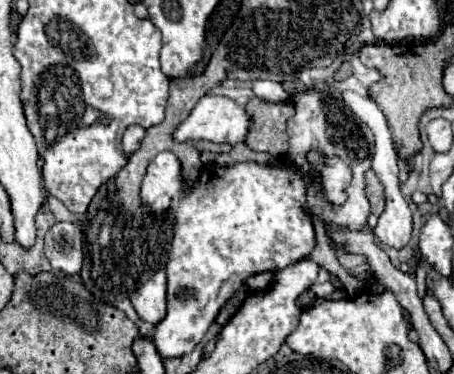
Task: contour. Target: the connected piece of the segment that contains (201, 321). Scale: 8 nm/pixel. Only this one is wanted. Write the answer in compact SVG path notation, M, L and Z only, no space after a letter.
M312 149L308 155L306 155L306 161L308 161L308 173L300 173L300 169L286 157L276 157L274 163L270 165L260 165L260 163L252 163L252 161L242 161L242 163L236 163L232 167L218 167L218 165L204 165L200 169L200 175L198 179L194 181L188 181L182 177L182 165L178 161L178 157L170 151L164 151L160 155L156 155L152 159L152 163L148 165L148 171L142 179L142 185L140 185L140 201L142 201L142 207L146 209L146 213L156 213L156 215L164 215L164 213L170 213L172 219L174 219L174 237L172 237L172 247L170 247L170 257L168 257L168 263L166 263L166 275L168 275L168 313L166 317L156 325L156 333L154 333L154 343L160 351L160 355L164 357L182 357L186 353L190 353L200 341L202 337L206 335L208 327L212 325L212 321L216 319L218 311L228 303L228 299L244 285L244 281L256 273L264 273L264 271L278 271L278 269L286 269L290 265L296 265L298 261L304 261L316 247L316 233L314 233L314 221L312 221L312 215L308 213L306 209L306 197L308 197L308 189L310 185L316 185L322 193L322 197L326 197L328 203L332 205L344 205L346 203L346 189L350 187L350 181L352 181L352 169L348 165L344 165L344 161L340 157L326 157L324 153Z

